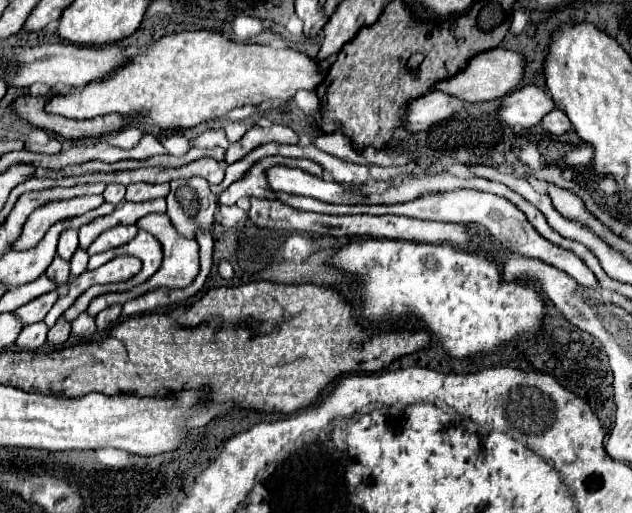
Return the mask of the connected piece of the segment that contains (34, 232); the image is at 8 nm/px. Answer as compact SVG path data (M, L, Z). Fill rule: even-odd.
M90 195L90 197L76 197L70 201L56 201L52 205L44 205L42 209L36 209L32 217L26 221L22 237L14 243L14 249L26 251L40 243L40 239L46 235L46 231L64 219L78 217L88 213L90 209L96 209L104 203L102 195Z

